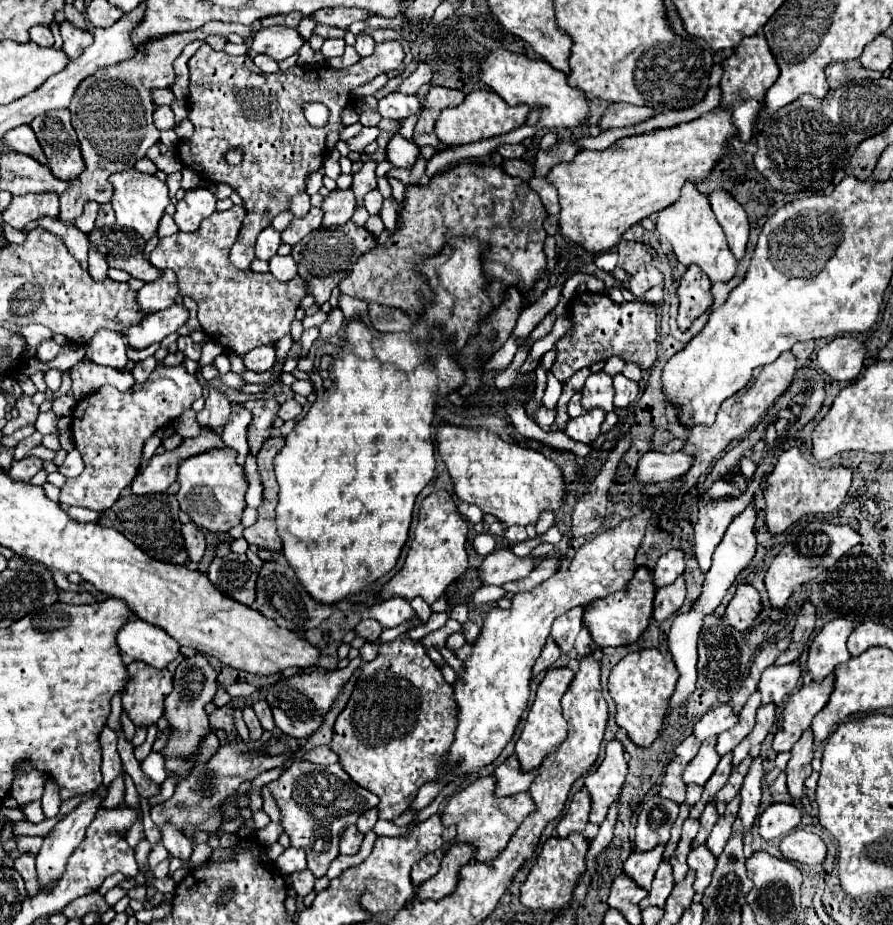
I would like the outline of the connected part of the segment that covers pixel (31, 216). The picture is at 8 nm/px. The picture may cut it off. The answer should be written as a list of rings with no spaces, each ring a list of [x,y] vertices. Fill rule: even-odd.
[[[23,195],[13,197],[11,205],[3,211],[3,221],[13,229],[25,229],[39,217],[56,218],[59,215],[58,195]]]

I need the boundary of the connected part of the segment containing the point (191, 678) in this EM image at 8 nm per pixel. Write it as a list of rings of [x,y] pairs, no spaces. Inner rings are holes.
[[[195,653],[193,657],[185,657],[183,665],[179,665],[175,669],[175,687],[173,687],[171,695],[167,695],[167,699],[165,699],[165,717],[167,717],[169,725],[177,729],[177,733],[169,739],[167,747],[161,751],[165,755],[167,773],[177,773],[179,777],[189,775],[187,773],[189,761],[179,759],[179,757],[187,757],[187,755],[195,753],[199,741],[209,733],[209,719],[207,719],[207,713],[203,707],[213,699],[217,687],[219,687],[217,671],[211,667],[207,657],[201,653]]]

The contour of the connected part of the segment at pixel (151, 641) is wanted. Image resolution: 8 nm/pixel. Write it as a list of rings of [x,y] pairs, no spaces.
[[[129,619],[117,633],[117,645],[129,659],[145,661],[157,669],[167,667],[179,653],[179,643],[163,629],[143,621]]]

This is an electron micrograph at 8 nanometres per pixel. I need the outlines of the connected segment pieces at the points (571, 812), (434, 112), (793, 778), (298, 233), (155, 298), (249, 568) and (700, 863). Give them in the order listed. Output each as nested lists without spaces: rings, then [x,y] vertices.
[[[577,791],[569,803],[567,813],[563,815],[563,819],[557,823],[557,833],[559,837],[567,837],[573,831],[583,831],[585,825],[589,823],[589,793],[585,791]]]
[[[431,87],[429,95],[427,95],[425,109],[423,109],[423,113],[415,125],[415,135],[433,133],[439,113],[447,107],[457,107],[459,103],[463,103],[463,99],[465,99],[463,91],[447,89],[447,87]]]
[[[807,729],[797,745],[791,749],[791,759],[787,763],[787,791],[793,799],[801,799],[803,781],[811,775],[811,759],[813,759],[813,733]]]
[[[311,207],[311,211],[309,211],[307,217],[303,217],[303,219],[293,219],[291,225],[281,233],[283,243],[289,243],[291,247],[297,245],[307,233],[319,229],[319,227],[321,227],[321,221],[323,221],[323,211],[317,209],[317,207]]]
[[[163,269],[163,277],[145,283],[137,291],[137,305],[139,313],[151,313],[167,309],[175,303],[177,297],[177,279],[171,269]]]
[[[229,553],[223,559],[221,557],[213,559],[207,577],[223,595],[243,605],[251,605],[255,601],[257,567],[251,565],[245,555]]]
[[[699,845],[695,847],[689,857],[687,857],[687,863],[691,869],[695,869],[697,873],[697,879],[695,879],[695,893],[703,893],[707,889],[707,885],[711,883],[711,873],[715,869],[715,863],[717,859],[711,855],[711,851],[705,847],[705,845]]]

